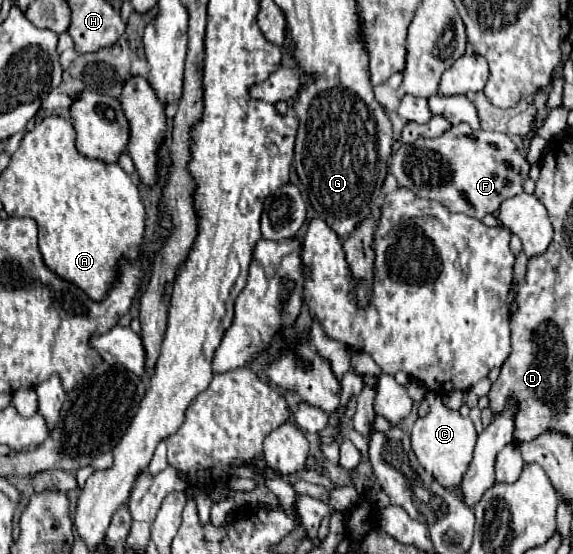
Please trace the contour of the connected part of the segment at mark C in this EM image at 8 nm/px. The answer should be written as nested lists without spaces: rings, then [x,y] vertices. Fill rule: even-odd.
[[[427,394],[429,402],[429,412],[423,418],[417,418],[411,430],[411,446],[413,452],[419,460],[419,464],[433,474],[433,478],[443,486],[443,488],[455,488],[461,484],[463,474],[471,462],[477,432],[473,428],[471,418],[463,418],[459,410],[451,410],[441,402],[441,396],[437,394]]]

